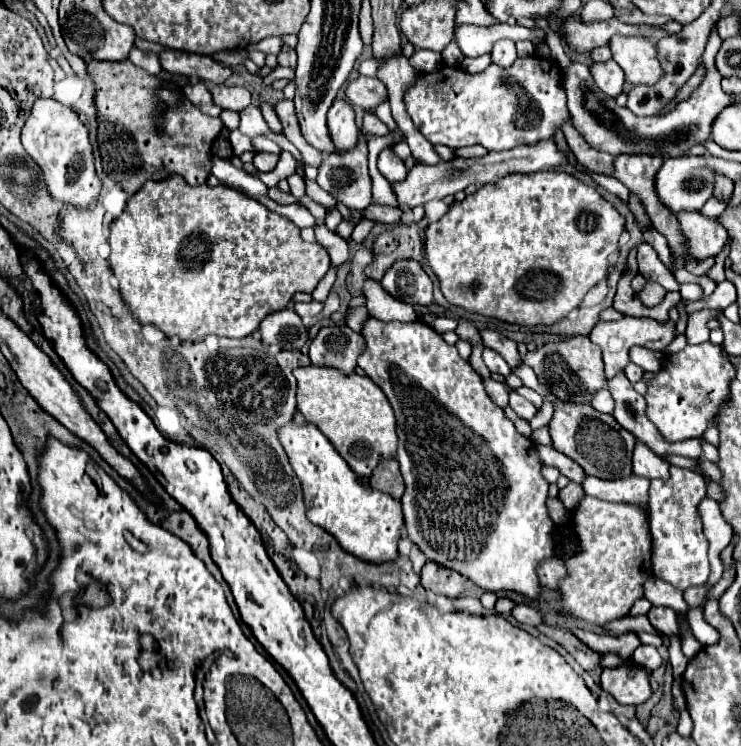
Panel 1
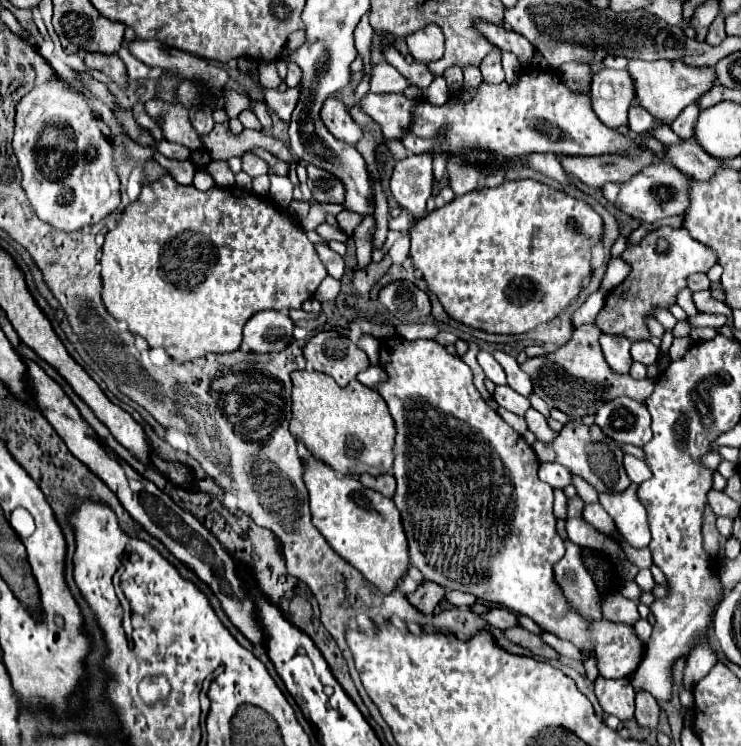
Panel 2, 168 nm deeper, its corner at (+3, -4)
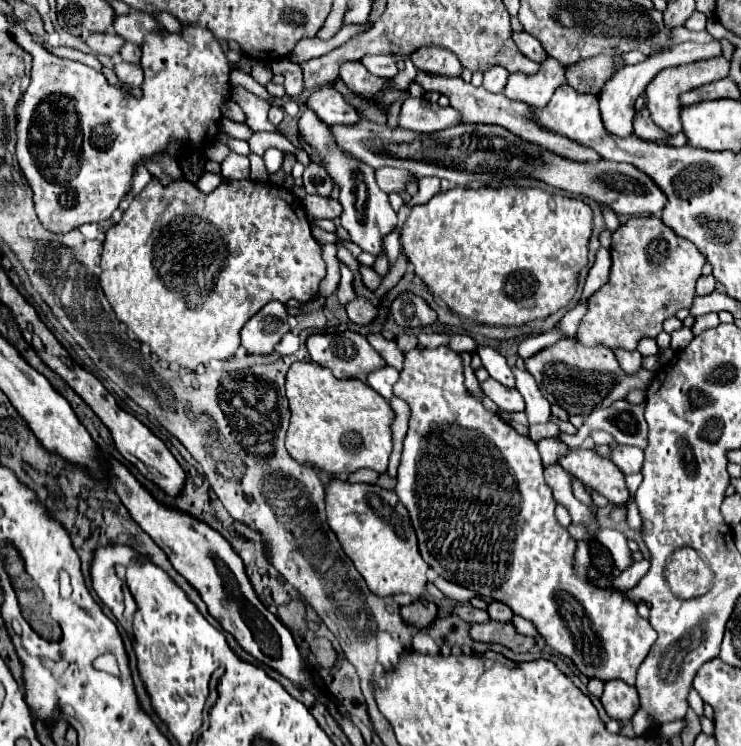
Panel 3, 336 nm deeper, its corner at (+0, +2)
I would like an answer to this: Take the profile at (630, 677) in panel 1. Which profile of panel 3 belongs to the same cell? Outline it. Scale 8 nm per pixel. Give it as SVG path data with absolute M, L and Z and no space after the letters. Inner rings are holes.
M608 680L600 700L602 700L608 716L614 720L620 720L620 722L632 720L632 716L640 708L640 698L638 698L636 688L622 680Z

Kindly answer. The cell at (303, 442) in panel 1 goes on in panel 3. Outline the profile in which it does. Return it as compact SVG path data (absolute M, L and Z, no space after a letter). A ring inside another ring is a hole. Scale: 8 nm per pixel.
M332 478L326 488L326 520L336 532L342 550L376 596L400 592L410 594L412 598L422 596L428 564L418 552L408 512L394 492L374 484L352 484L348 480Z

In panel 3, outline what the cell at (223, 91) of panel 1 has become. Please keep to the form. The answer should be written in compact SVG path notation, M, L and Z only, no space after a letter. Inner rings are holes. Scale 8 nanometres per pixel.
M236 88L234 90L234 100L240 104L240 108L244 110L246 114L246 124L254 130L254 132L260 132L260 130L274 130L274 126L268 122L268 110L270 110L270 104L254 94L250 94L248 90L244 88Z

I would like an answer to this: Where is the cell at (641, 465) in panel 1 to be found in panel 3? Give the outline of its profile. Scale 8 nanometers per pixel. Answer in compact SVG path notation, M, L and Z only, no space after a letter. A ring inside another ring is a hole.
M616 446L612 450L612 460L614 464L618 464L618 468L624 474L636 474L636 472L642 472L644 452L634 446Z

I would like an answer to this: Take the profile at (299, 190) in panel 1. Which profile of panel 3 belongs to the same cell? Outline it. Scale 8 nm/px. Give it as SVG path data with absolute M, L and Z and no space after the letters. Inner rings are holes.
M268 148L266 150L266 168L268 168L268 172L272 174L272 172L280 170L280 164L282 164L282 150Z

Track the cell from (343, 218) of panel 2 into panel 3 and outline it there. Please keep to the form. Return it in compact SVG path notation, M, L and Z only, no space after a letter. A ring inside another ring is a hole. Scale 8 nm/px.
M304 196L304 208L308 216L312 218L328 218L334 220L342 214L342 204L332 198L320 198L320 196Z

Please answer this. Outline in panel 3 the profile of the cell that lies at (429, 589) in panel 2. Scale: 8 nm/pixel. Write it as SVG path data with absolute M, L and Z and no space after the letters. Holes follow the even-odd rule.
M420 598L420 600L414 600L414 602L410 602L408 606L402 606L402 618L408 622L408 624L414 624L414 626L420 626L420 628L424 628L424 626L428 626L428 624L432 624L432 620L436 618L436 604L434 602L428 602L428 600L424 600L424 598Z

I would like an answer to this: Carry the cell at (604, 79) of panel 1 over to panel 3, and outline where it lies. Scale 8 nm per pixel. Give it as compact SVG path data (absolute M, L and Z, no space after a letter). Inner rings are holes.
M714 40L710 44L694 44L694 42L686 42L686 44L678 44L674 48L666 48L662 52L656 52L654 56L648 56L644 62L634 64L634 66L624 66L620 70L616 70L606 84L602 86L598 98L600 98L600 112L602 112L602 120L606 124L606 130L610 130L616 136L630 136L632 134L632 120L634 120L634 102L640 94L644 94L648 82L662 70L668 66L680 66L680 64L688 64L688 62L696 62L696 60L706 60L706 58L714 58L722 54L720 42Z

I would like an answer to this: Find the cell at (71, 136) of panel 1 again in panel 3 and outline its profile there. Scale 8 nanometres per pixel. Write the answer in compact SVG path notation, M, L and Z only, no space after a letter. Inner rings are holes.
M8 18L8 26L14 40L34 58L32 82L16 106L16 156L20 170L34 192L36 214L52 234L66 234L82 224L108 220L118 208L120 198L132 186L134 166L140 160L162 152L170 138L180 138L190 146L200 148L218 134L218 118L222 116L220 106L230 96L230 68L220 42L206 28L190 26L184 28L182 34L164 32L146 36L142 46L142 98L128 98L108 84L104 74L44 50L14 18Z

